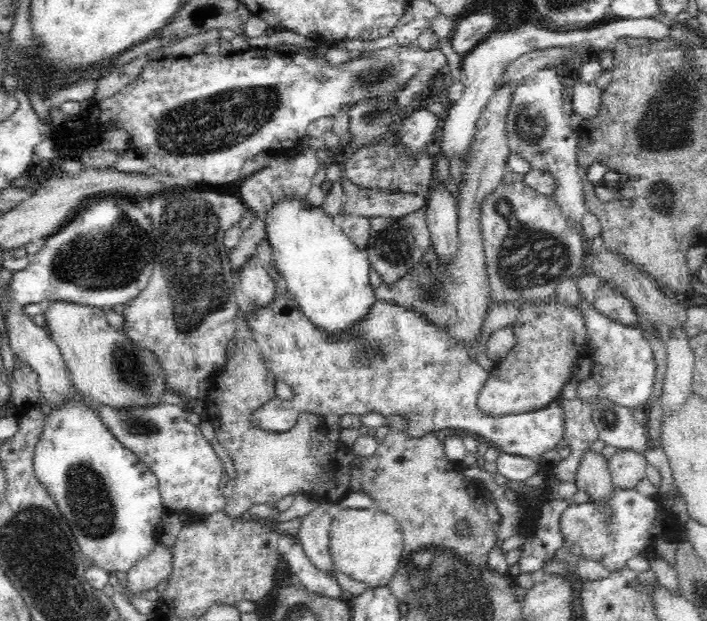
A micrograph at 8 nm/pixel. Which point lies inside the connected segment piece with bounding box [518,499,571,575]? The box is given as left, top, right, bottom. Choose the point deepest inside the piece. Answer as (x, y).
(542, 546)

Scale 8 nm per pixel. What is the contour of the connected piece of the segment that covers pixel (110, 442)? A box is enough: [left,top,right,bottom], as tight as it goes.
[33,393,165,574]

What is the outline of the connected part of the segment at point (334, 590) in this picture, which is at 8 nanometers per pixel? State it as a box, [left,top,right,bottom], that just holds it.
[281,539,347,602]

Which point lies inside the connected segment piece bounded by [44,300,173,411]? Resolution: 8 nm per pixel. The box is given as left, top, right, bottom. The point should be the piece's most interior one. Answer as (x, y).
(105, 364)

